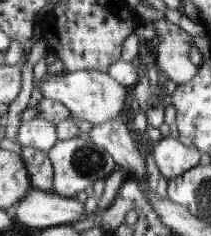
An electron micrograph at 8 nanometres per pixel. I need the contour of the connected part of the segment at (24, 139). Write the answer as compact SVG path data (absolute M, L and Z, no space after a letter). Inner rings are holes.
M41 117L22 122L17 131L17 141L23 147L48 152L57 140L56 125Z

